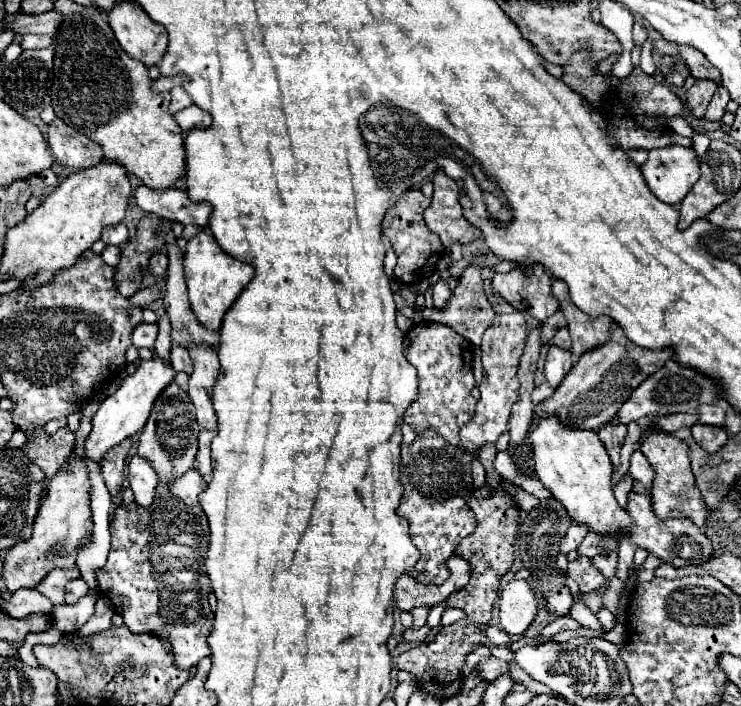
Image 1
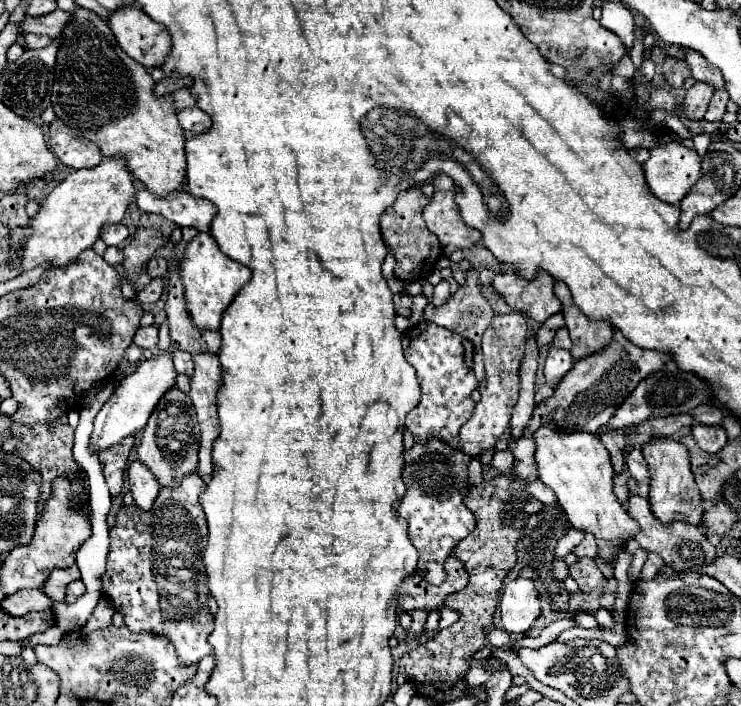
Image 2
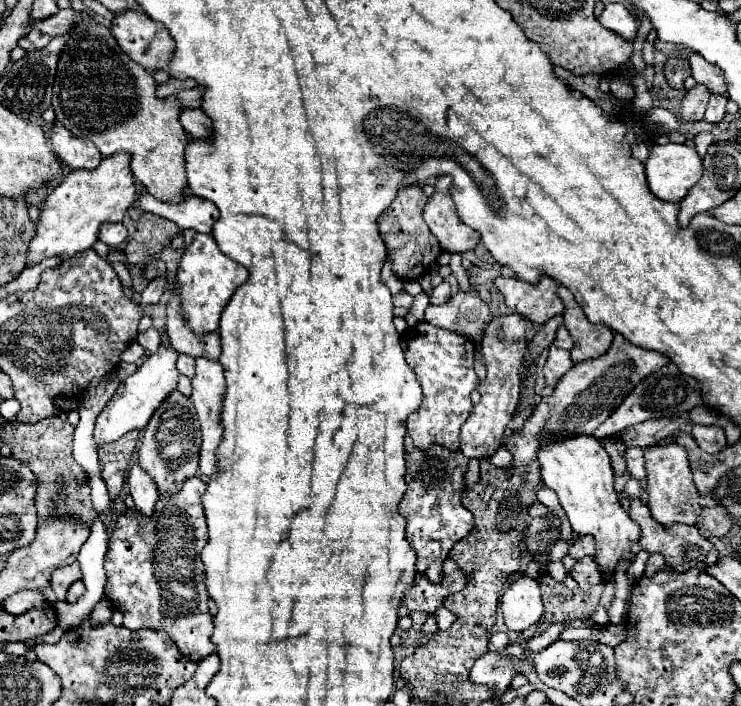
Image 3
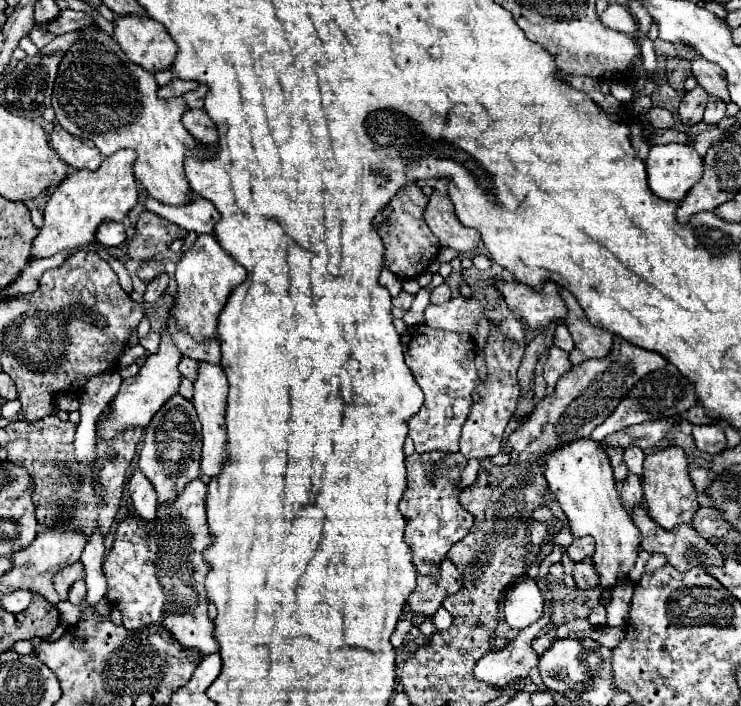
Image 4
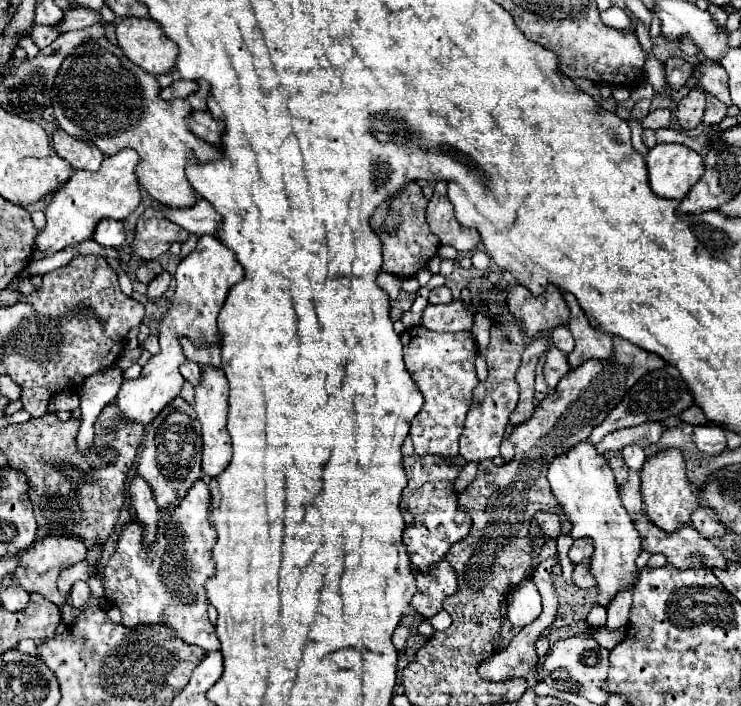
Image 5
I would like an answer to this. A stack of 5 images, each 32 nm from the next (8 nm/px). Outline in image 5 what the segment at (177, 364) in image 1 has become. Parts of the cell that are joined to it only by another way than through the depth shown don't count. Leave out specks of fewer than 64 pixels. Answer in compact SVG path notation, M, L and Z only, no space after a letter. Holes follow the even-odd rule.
M186 360L182 366L180 366L180 374L190 382L190 384L198 384L198 380L200 380L200 366L198 364L194 364L192 360Z

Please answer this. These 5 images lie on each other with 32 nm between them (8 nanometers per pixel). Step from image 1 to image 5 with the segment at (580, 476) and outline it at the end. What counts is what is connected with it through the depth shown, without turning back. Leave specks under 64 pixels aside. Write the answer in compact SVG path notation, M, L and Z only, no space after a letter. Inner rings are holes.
M588 440L578 442L576 446L568 448L560 456L554 456L548 464L546 474L552 494L560 502L564 514L572 520L572 538L590 536L594 540L594 556L592 574L598 580L598 604L604 608L610 604L610 598L620 590L634 584L634 570L636 570L636 556L640 554L640 534L632 524L626 508L618 496L618 484L614 480L612 468L604 454L598 454L596 446Z

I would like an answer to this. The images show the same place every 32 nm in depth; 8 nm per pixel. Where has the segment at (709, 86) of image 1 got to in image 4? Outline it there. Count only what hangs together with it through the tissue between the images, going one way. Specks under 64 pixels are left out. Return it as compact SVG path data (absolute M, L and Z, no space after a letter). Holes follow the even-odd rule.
M696 86L694 90L686 92L686 96L680 102L678 116L684 124L696 124L704 116L704 108L708 102L708 92L704 92L702 86Z

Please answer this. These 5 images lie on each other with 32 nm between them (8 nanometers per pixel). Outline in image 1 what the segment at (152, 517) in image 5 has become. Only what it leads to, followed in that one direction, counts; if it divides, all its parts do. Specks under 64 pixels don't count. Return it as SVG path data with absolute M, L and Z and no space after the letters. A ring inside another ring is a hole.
M134 454L128 462L128 480L134 492L134 500L140 506L150 506L154 500L154 488L158 484L158 474L152 464L146 458Z

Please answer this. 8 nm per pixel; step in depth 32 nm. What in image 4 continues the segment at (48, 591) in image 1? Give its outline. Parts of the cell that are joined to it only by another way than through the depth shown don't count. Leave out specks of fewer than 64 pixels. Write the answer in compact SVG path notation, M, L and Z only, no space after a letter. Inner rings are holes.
M80 562L62 568L60 572L56 572L54 576L54 590L58 592L60 600L68 598L68 590L76 580L84 580L84 570L80 568Z

